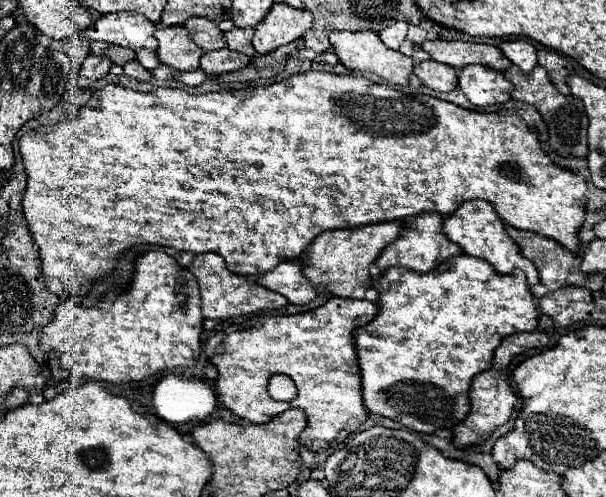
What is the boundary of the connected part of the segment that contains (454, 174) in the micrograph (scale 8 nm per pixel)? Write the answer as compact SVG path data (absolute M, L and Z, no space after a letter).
M310 71L264 87L248 87L238 91L224 89L204 95L190 95L182 89L164 89L164 87L156 89L154 93L140 93L108 83L104 89L92 95L92 99L80 109L78 117L48 127L44 133L26 133L20 139L20 145L24 145L22 149L24 167L28 175L28 187L22 199L22 207L30 233L36 245L40 247L46 287L52 293L68 293L68 295L86 295L96 279L102 279L116 269L116 261L120 259L122 253L140 243L152 243L190 253L214 251L226 259L228 271L236 275L256 277L274 269L280 261L300 257L306 251L306 245L310 245L314 237L318 237L322 231L348 229L368 223L402 221L422 211L434 211L440 213L442 217L448 217L464 201L470 199L484 199L492 203L496 207L498 217L506 225L554 239L560 245L564 245L564 249L574 253L580 251L578 231L586 215L586 177L582 173L558 167L556 163L550 161L550 157L544 153L538 141L536 123L532 113L528 113L528 109L524 121L514 109L480 113L430 95L414 95L412 99L396 91L392 85L374 83L364 75L332 75L324 71Z

